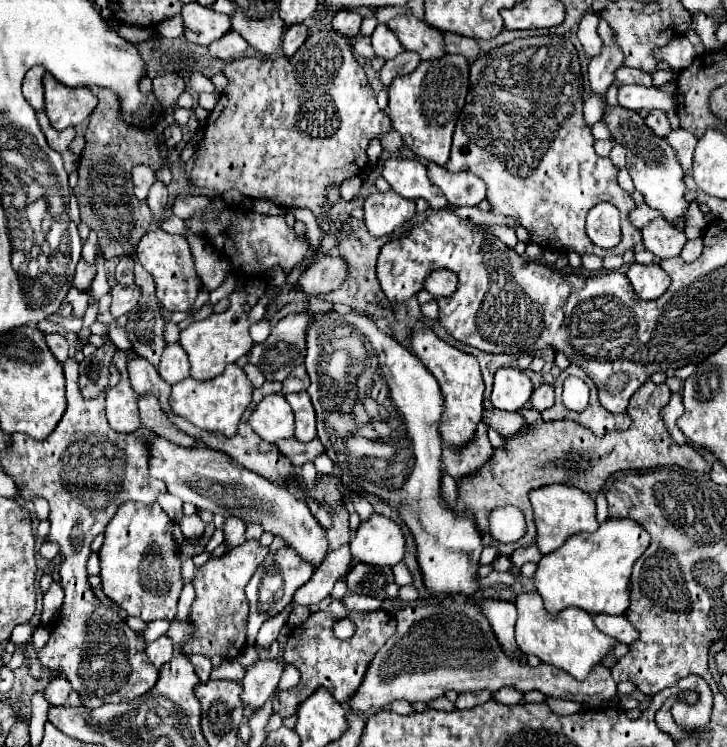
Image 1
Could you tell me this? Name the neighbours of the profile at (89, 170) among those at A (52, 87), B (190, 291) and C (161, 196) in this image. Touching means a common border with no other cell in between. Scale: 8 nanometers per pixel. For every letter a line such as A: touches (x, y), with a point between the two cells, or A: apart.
A: touches (93, 108)
B: touches (145, 232)
C: touches (149, 211)

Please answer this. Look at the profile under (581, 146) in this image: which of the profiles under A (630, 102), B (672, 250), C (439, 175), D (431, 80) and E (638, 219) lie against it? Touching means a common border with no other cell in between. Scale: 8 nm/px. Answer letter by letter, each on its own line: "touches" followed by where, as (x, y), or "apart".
A: apart
B: touches (641, 236)
C: touches (471, 173)
D: touches (459, 115)
E: touches (631, 220)

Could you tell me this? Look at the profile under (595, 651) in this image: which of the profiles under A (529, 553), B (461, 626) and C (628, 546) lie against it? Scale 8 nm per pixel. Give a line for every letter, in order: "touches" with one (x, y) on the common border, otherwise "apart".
A: apart
B: touches (569, 673)
C: touches (562, 609)

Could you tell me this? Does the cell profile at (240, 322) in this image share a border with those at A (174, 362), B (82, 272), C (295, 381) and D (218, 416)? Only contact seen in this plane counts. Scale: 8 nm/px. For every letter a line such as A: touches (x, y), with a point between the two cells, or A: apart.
A: touches (186, 354)
B: apart
C: apart
D: touches (212, 377)

